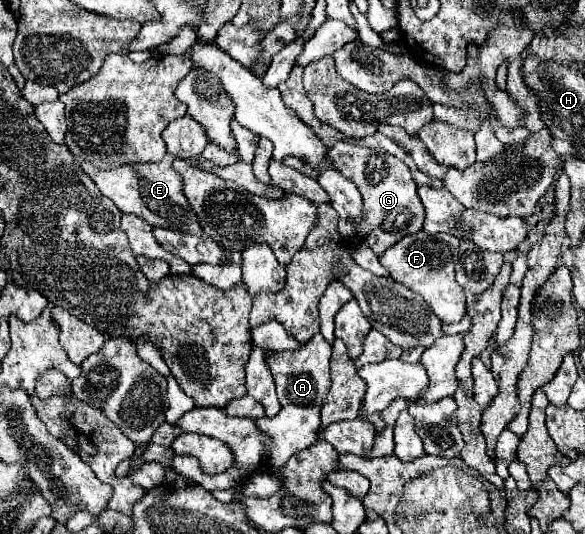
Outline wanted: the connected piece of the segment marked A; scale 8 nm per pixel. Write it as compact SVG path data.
M315 334L307 344L299 350L285 350L279 352L277 358L267 356L267 364L271 368L277 396L281 402L281 412L275 418L261 418L257 420L261 432L271 436L273 450L267 454L267 464L283 466L293 454L299 450L309 448L317 440L317 430L321 426L321 406L325 396L329 394L329 358L331 358L331 344L327 344L321 334Z

